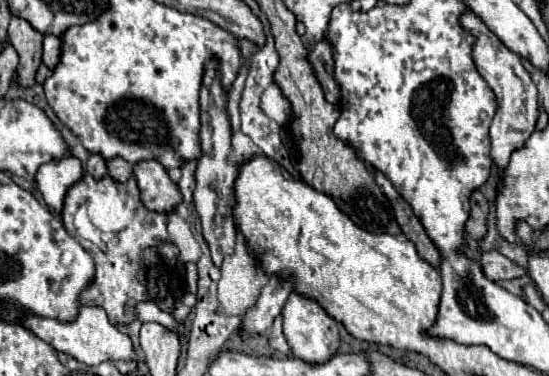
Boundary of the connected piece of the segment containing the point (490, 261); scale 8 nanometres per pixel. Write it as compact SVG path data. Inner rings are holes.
M496 250L484 252L478 262L480 262L482 270L486 270L486 276L488 276L488 278L494 278L494 280L520 278L520 276L526 276L526 274L528 274L526 268L518 266L516 262L508 260L506 256L502 256L502 254L496 252Z

